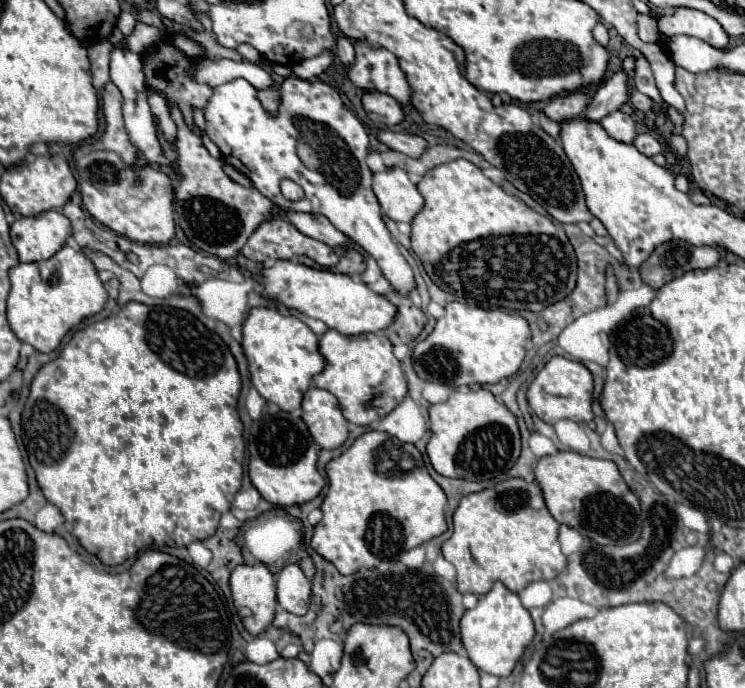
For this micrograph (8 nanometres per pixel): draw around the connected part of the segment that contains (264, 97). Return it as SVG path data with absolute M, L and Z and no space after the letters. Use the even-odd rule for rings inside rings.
M276 88L262 90L262 92L260 92L260 102L262 102L262 108L264 108L270 116L276 116L278 106L280 106L280 92L278 92Z

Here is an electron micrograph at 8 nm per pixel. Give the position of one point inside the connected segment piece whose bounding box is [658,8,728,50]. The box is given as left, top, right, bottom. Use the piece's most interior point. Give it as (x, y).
(684, 21)

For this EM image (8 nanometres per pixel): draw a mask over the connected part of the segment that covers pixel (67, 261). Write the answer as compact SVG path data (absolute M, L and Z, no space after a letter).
M70 246L60 248L48 260L18 264L10 270L10 284L12 286L6 302L8 324L22 342L32 344L44 354L54 352L70 328L84 318L98 314L108 300L92 260L82 250L74 250Z

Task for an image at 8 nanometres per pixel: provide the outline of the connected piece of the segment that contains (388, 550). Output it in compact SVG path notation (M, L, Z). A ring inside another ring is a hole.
M370 430L354 440L354 444L338 458L326 464L330 488L322 502L324 518L314 528L310 546L332 562L340 574L352 574L360 568L376 568L380 562L396 562L402 552L408 552L442 532L446 532L446 494L428 474L422 454L414 444L400 442L388 432Z

